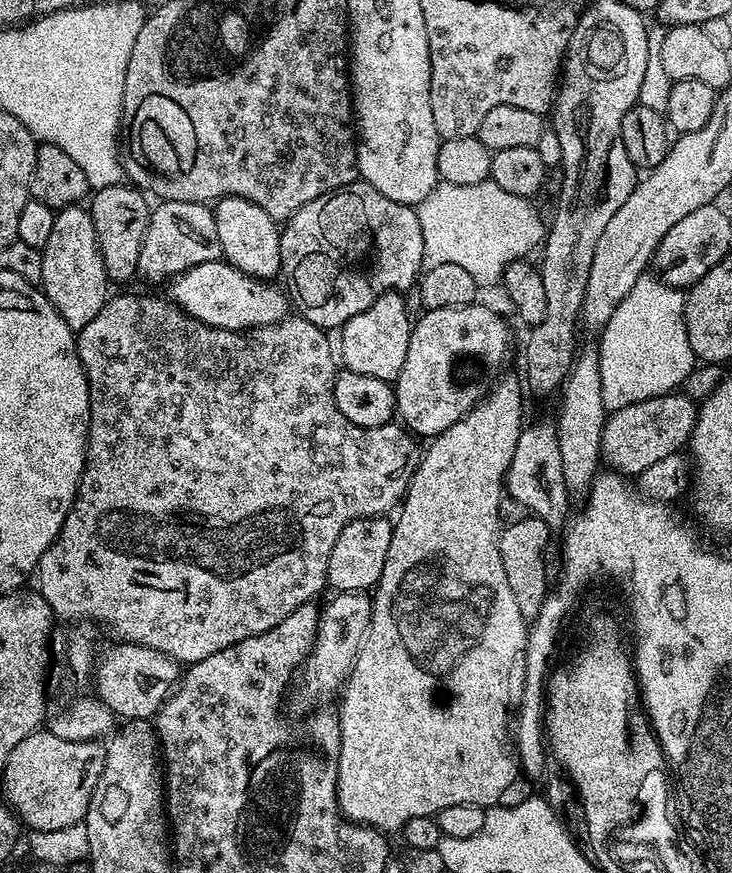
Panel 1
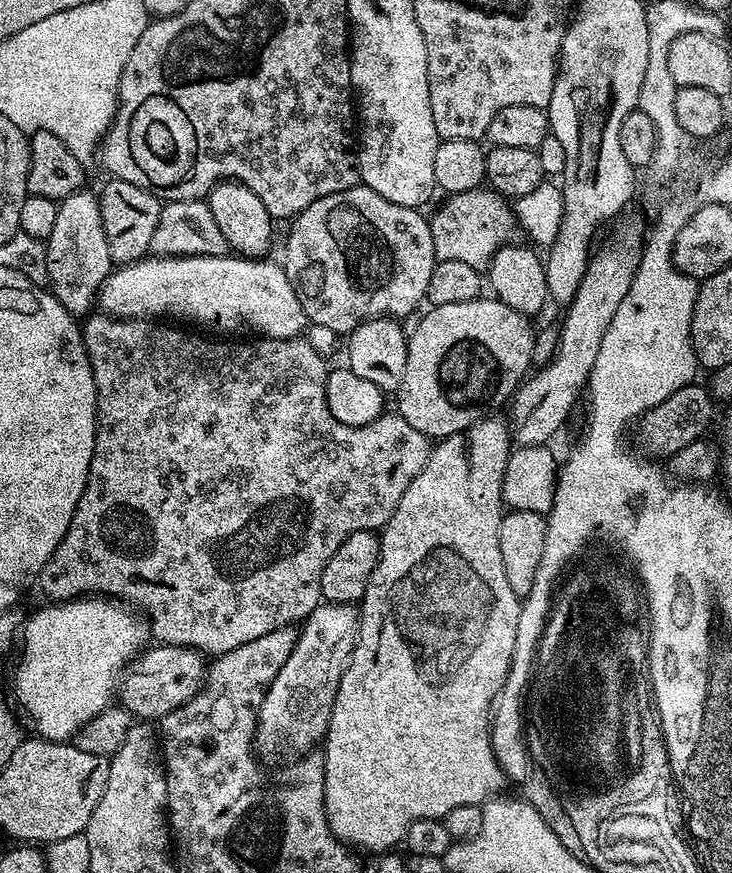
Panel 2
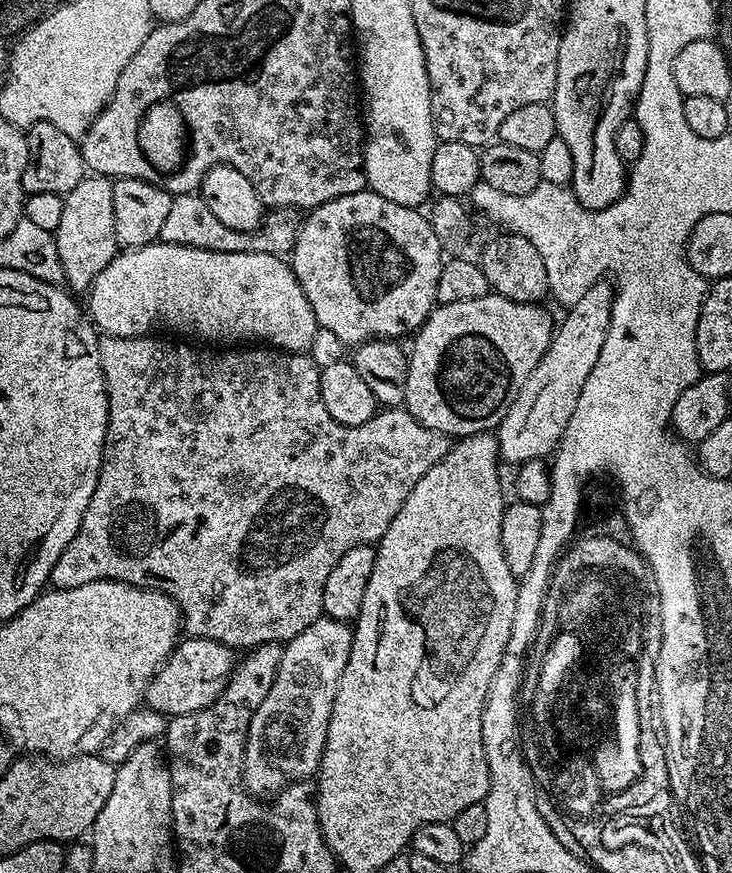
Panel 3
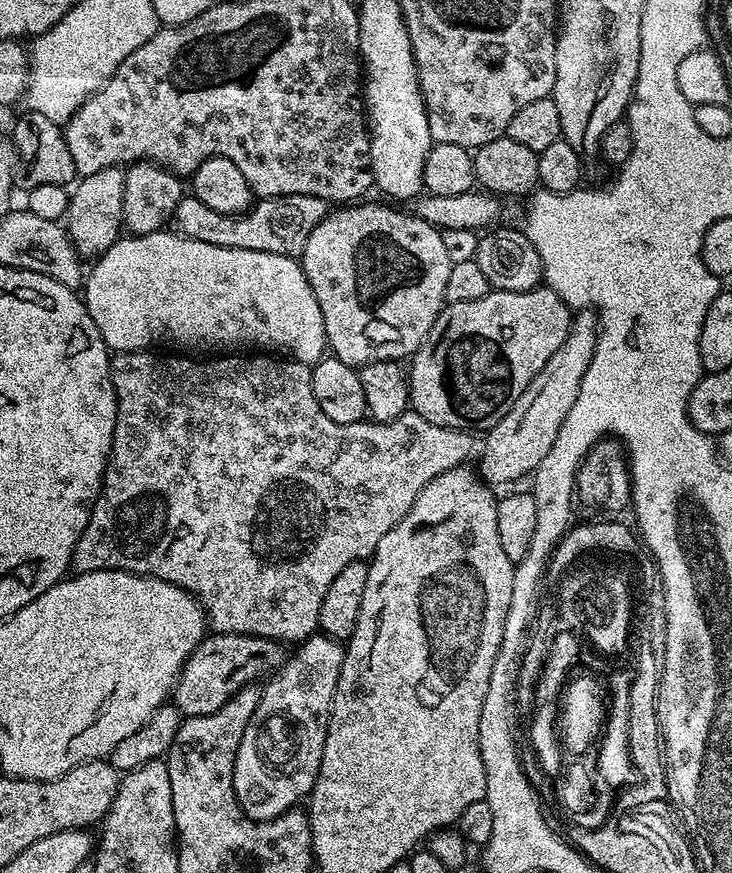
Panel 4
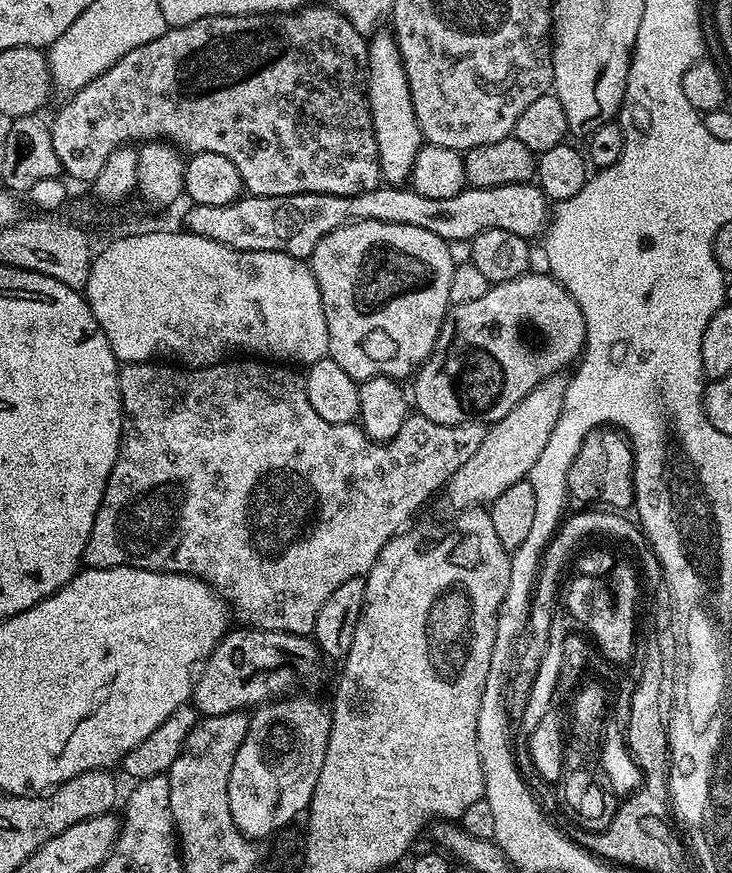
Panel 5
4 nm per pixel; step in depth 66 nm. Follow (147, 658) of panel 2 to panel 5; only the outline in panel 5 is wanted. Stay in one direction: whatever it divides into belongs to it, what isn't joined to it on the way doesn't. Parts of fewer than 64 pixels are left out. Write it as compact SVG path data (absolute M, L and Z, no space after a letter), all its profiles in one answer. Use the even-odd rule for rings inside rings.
M240 626L237 629L237 632L235 630L229 631L216 643L216 649L208 657L202 671L195 677L192 685L191 703L201 717L252 710L257 706L275 701L277 698L287 697L299 689L296 687L307 676L316 676L320 672L322 653L316 647L315 639L298 634L286 634L285 632L249 628L247 626Z

